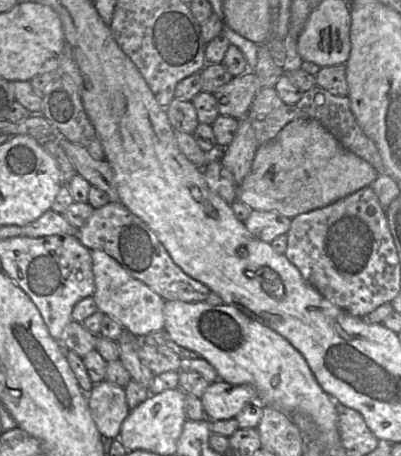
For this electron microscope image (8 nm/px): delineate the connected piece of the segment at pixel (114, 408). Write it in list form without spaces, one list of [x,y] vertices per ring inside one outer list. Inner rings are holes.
[[[107,380],[93,385],[88,406],[97,429],[103,437],[114,439],[130,412],[124,388]]]

